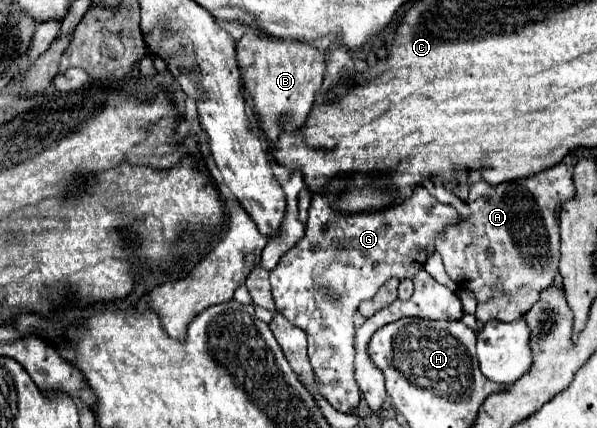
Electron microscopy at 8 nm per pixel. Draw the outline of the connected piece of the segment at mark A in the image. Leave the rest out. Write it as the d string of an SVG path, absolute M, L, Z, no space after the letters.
M564 163L550 167L548 171L540 171L528 179L518 179L510 183L500 183L490 187L486 181L476 179L480 177L476 171L470 171L470 197L468 205L472 209L470 219L460 221L460 225L446 229L436 237L436 251L442 255L446 273L458 287L472 291L478 299L476 319L480 323L496 321L514 321L528 313L528 309L538 301L540 293L554 285L558 275L558 261L560 261L560 235L558 235L558 211L560 205L574 197L574 183L572 173Z

